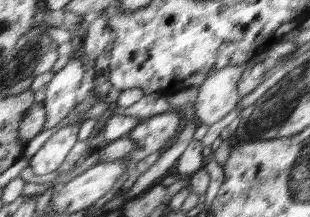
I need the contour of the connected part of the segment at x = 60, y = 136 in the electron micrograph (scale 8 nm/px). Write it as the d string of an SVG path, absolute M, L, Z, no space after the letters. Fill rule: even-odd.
M69 125L57 131L42 150L31 160L31 167L36 176L60 172L70 153L78 144L80 125Z

